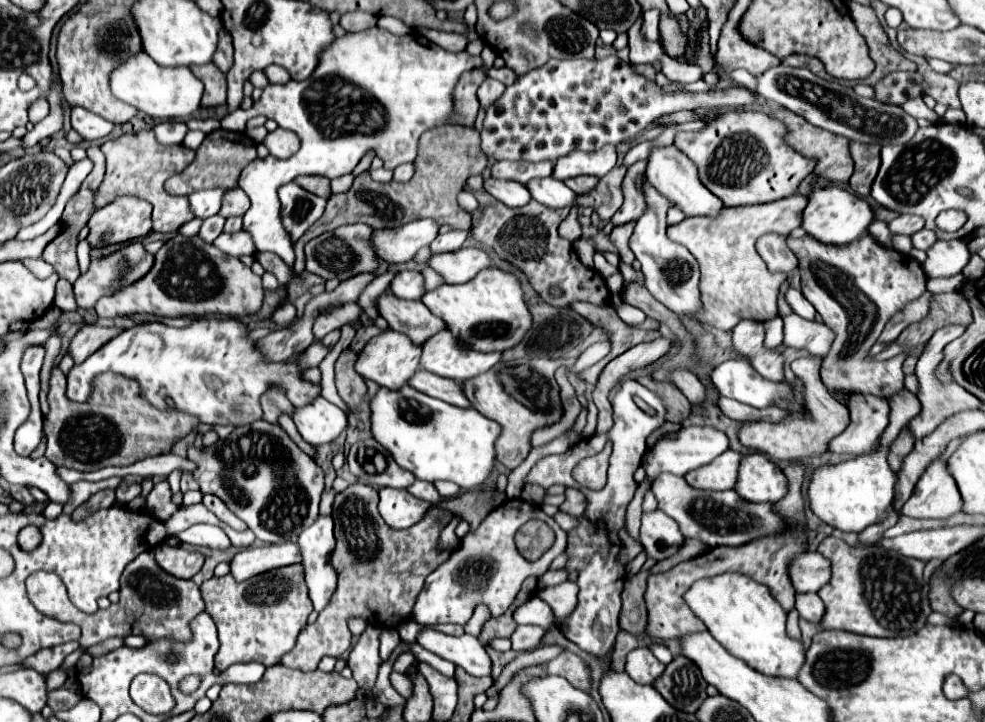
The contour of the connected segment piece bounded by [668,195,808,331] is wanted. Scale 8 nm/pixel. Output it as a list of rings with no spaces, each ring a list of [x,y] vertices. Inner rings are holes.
[[[790,195],[772,203],[764,205],[748,205],[748,207],[724,207],[722,213],[712,219],[712,217],[686,217],[680,225],[668,227],[668,237],[686,249],[692,251],[692,255],[700,263],[700,291],[702,291],[702,313],[700,319],[706,325],[712,325],[716,329],[728,331],[734,329],[734,325],[740,319],[756,319],[756,321],[768,321],[778,315],[776,299],[778,299],[778,289],[786,281],[784,273],[770,273],[766,269],[766,263],[762,263],[762,257],[756,251],[756,239],[760,237],[760,227],[786,227],[786,225],[802,225],[802,211],[806,209],[808,197],[804,195]]]

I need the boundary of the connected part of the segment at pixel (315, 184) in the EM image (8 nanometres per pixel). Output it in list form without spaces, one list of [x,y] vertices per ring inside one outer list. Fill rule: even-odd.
[[[302,175],[298,179],[294,179],[300,187],[304,187],[306,191],[314,193],[314,195],[320,195],[324,199],[330,197],[330,181],[326,177],[320,177],[320,175]]]

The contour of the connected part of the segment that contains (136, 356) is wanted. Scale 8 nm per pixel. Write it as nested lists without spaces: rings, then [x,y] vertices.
[[[200,317],[200,319],[196,319],[190,325],[180,327],[180,329],[170,327],[162,321],[142,323],[142,325],[124,329],[118,337],[108,341],[100,351],[90,355],[84,363],[74,365],[72,371],[68,373],[68,391],[66,391],[66,395],[68,395],[70,401],[90,399],[94,377],[112,371],[112,373],[118,373],[126,379],[136,381],[140,385],[142,399],[146,399],[152,407],[156,407],[160,411],[170,411],[168,405],[164,403],[164,397],[170,395],[174,399],[174,411],[188,413],[188,415],[192,415],[198,421],[208,423],[208,425],[216,423],[216,425],[234,425],[234,427],[262,419],[262,407],[258,405],[258,399],[262,397],[262,393],[266,393],[272,387],[284,389],[288,401],[294,407],[306,407],[316,397],[320,397],[322,387],[310,383],[308,379],[304,379],[302,369],[298,369],[294,363],[268,361],[266,355],[260,351],[256,339],[252,339],[248,335],[250,335],[248,325],[244,325],[236,317],[222,317],[222,319]]]

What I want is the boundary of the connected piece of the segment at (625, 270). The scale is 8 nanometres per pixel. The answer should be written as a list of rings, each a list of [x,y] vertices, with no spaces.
[[[620,265],[620,271],[624,275],[624,279],[628,283],[644,283],[644,275],[640,271],[636,271],[634,267],[628,267],[628,265]]]

